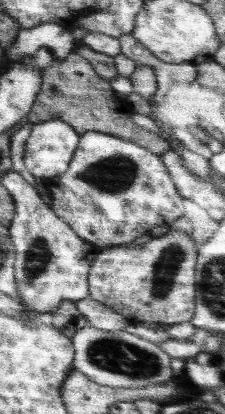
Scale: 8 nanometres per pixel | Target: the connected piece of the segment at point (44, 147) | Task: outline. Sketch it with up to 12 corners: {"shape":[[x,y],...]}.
{"shape":[[56,118],[33,125],[24,165],[48,179],[68,169],[81,134]]}

